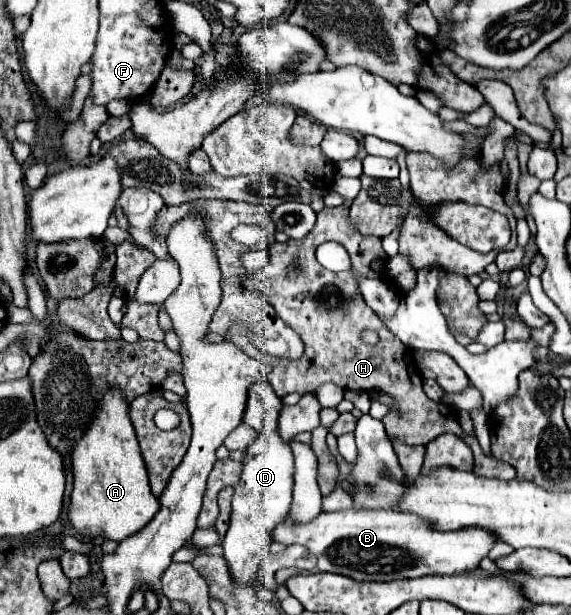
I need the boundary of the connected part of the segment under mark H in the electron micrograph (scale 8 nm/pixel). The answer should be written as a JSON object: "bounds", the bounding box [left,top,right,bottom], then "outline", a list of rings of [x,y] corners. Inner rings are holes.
{"bounds":[225,205,451,445],"outline":[[[345,205],[325,207],[321,213],[317,213],[315,227],[303,239],[289,239],[287,243],[271,243],[267,249],[267,253],[269,253],[267,265],[263,269],[255,271],[253,275],[245,277],[243,287],[263,293],[267,297],[267,301],[273,305],[273,309],[277,311],[277,315],[281,315],[287,325],[293,325],[293,329],[297,329],[297,333],[301,335],[301,339],[305,343],[305,353],[299,359],[269,357],[267,353],[261,353],[255,345],[251,345],[247,341],[247,337],[243,337],[239,333],[231,335],[231,331],[227,331],[225,341],[237,345],[243,353],[247,353],[249,357],[253,357],[261,363],[261,373],[269,381],[269,385],[273,387],[277,397],[285,397],[293,391],[305,395],[305,393],[311,393],[315,387],[319,387],[325,381],[333,381],[335,385],[341,385],[343,389],[383,391],[385,395],[395,399],[397,409],[399,409],[399,411],[389,411],[383,417],[383,425],[385,425],[389,439],[391,441],[397,439],[407,445],[427,445],[429,441],[433,441],[437,437],[437,431],[451,431],[451,415],[445,409],[441,411],[441,403],[435,403],[425,395],[423,385],[421,385],[421,375],[417,373],[417,369],[413,369],[413,365],[409,365],[407,347],[401,345],[401,341],[397,341],[397,337],[393,337],[393,333],[389,333],[385,329],[385,325],[381,325],[379,317],[361,301],[361,295],[357,293],[357,287],[353,285],[353,271],[369,273],[369,277],[385,277],[387,257],[381,249],[381,241],[377,241],[377,237],[361,237],[361,233],[357,233],[357,229],[353,229],[353,225],[349,223],[347,215],[349,215],[349,207],[345,207]],[[325,241],[341,243],[347,249],[347,253],[351,257],[351,271],[331,273],[317,263],[315,249],[317,249],[317,245],[321,245]],[[363,329],[377,331],[377,335],[381,339],[377,347],[367,347],[365,343],[361,343],[359,335]]]}

